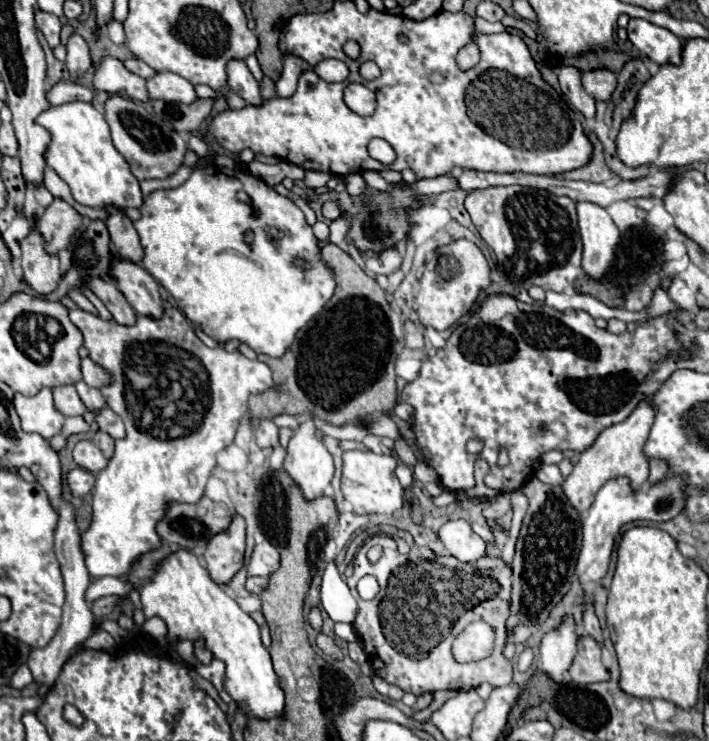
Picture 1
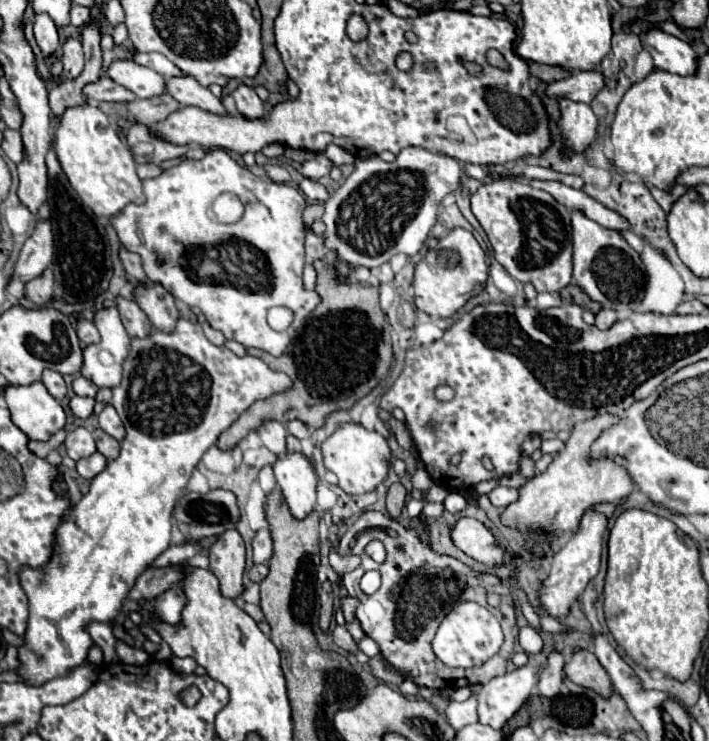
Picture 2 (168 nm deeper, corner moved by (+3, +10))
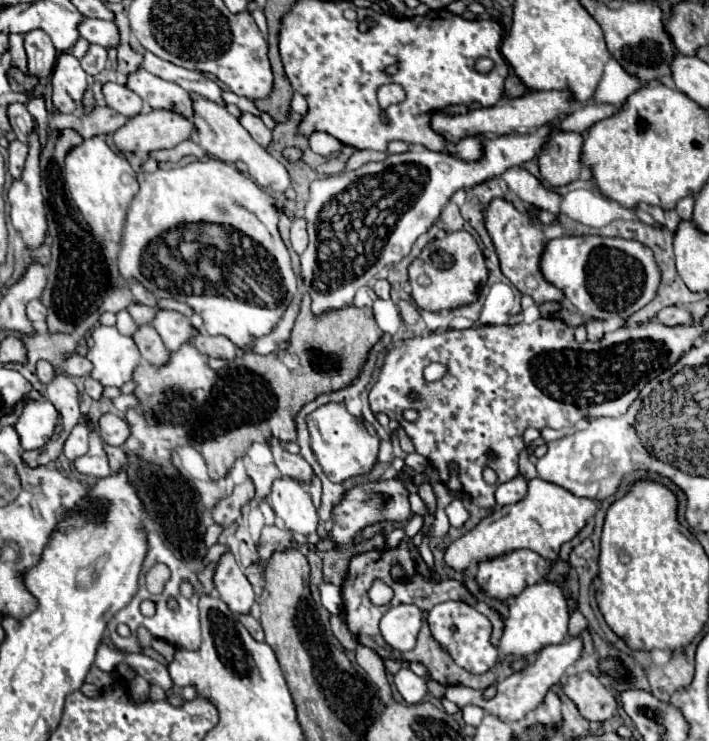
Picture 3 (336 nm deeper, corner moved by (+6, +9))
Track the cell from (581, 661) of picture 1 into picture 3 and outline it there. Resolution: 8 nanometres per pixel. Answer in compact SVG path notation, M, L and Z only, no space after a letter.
M590 672L570 676L564 694L576 704L578 712L590 722L606 722L616 716L614 694Z

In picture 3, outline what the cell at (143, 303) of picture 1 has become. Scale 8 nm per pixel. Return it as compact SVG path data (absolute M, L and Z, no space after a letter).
M158 310L158 316L152 320L152 326L160 334L162 342L170 352L178 350L186 342L192 342L194 338L194 328L190 320L178 312Z

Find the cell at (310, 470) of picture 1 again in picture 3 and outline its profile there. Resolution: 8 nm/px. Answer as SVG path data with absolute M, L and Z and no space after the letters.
M294 478L276 480L268 500L274 514L288 530L304 536L316 534L316 508L300 482L296 482Z

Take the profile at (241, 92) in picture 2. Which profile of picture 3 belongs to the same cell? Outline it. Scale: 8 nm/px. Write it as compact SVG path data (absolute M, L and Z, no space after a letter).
M242 114L240 122L242 122L242 126L248 130L248 134L250 134L262 148L268 148L268 144L272 142L272 132L264 126L264 122L262 122L258 116Z

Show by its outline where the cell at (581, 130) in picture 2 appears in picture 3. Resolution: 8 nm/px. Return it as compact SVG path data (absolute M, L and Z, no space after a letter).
M554 132L550 142L538 156L540 176L550 186L566 186L580 176L580 152L582 134L576 132Z

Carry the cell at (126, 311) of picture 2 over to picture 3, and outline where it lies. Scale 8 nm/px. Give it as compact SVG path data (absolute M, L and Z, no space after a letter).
M142 326L136 330L136 334L132 336L140 348L140 354L142 358L148 362L148 364L154 364L154 366L164 366L168 360L170 360L170 352L166 350L162 338L158 336L158 332L152 328L152 326Z

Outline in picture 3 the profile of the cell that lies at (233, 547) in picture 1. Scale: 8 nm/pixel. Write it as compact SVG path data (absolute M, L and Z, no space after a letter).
M230 552L222 556L216 568L214 586L234 614L250 614L250 608L254 604L254 590L246 580L242 568L236 566L236 560Z

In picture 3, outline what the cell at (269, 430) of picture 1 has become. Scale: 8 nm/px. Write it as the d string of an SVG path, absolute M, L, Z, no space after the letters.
M274 438L270 440L270 448L272 448L274 462L276 462L278 470L280 470L284 476L302 482L304 486L310 486L314 472L312 472L310 464L308 464L302 456L294 456L294 454L286 452L286 450L282 448L282 444L280 444L278 440L274 440Z

